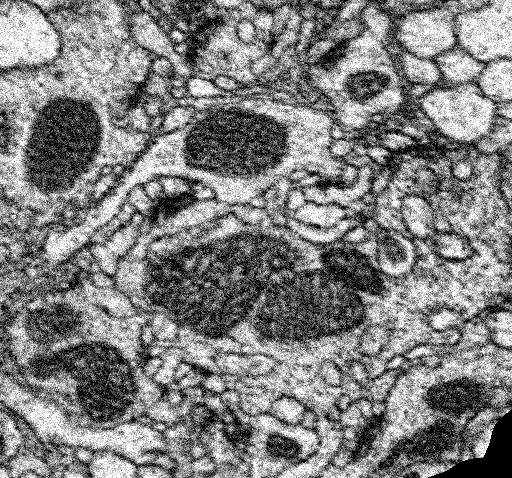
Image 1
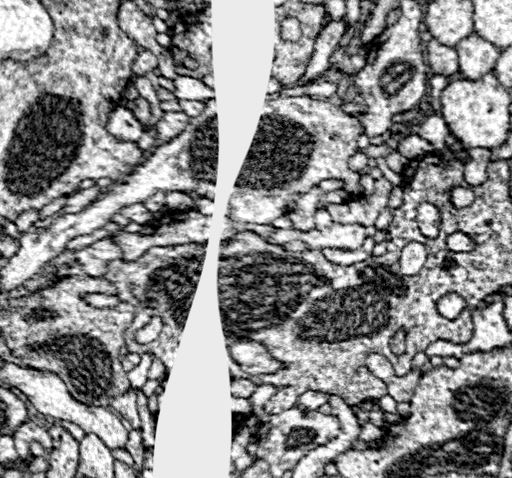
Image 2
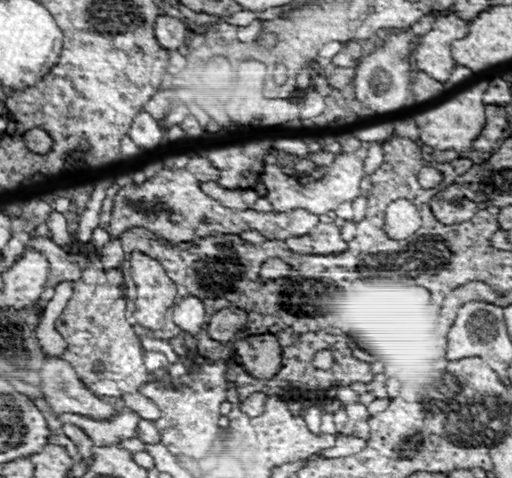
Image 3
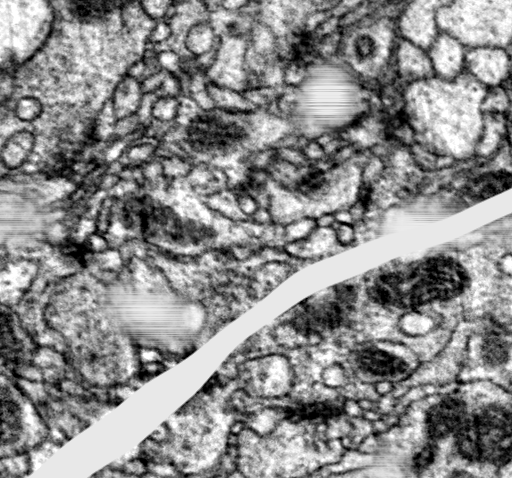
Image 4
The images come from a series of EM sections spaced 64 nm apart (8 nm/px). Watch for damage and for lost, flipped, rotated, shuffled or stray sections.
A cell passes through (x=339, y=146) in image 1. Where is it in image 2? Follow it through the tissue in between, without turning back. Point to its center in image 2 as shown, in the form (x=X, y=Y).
(x=359, y=161)

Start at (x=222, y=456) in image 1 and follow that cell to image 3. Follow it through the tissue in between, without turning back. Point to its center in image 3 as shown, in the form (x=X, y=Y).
(x=190, y=408)

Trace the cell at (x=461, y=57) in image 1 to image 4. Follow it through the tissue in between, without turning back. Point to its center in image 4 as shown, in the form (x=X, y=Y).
(x=448, y=57)

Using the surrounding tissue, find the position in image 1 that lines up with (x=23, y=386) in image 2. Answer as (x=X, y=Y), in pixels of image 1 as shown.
(x=28, y=412)

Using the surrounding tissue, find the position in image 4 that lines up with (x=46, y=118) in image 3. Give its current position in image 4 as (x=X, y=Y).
(x=33, y=90)

